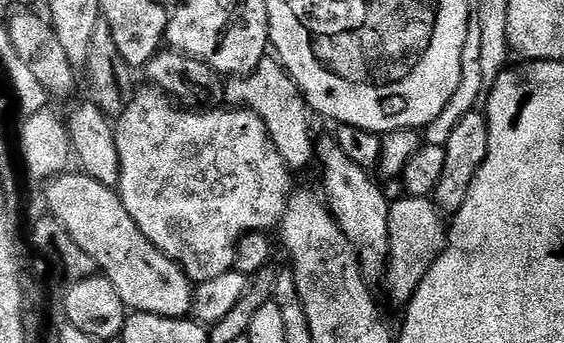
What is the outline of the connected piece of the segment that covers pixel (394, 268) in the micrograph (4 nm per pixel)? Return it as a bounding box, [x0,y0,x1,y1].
[384,195,448,306]

